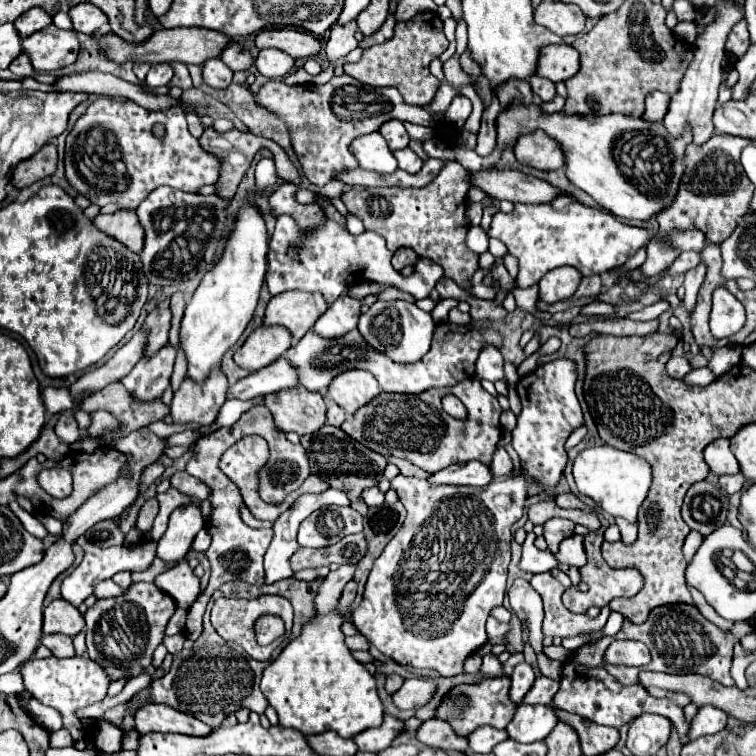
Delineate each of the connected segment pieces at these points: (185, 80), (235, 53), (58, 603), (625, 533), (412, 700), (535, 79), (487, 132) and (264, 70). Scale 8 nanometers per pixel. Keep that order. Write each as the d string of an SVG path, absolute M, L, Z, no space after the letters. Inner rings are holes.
M173 64L174 76L169 86L177 86L181 90L187 90L191 88L191 76L189 76L189 70L185 64Z
M231 42L231 46L227 46L227 50L223 50L223 54L219 54L219 60L223 60L233 72L247 70L253 64L253 58L249 56L249 52L245 52L237 42Z
M63 598L53 600L43 610L43 632L45 634L59 632L59 634L65 634L65 636L75 636L83 628L85 628L83 614Z
M617 518L617 526L619 526L619 530L621 530L621 540L623 540L623 542L627 542L627 544L635 542L637 526L633 526L633 524L627 524L623 518Z
M409 678L395 694L391 694L391 698L397 708L413 710L417 706L423 706L431 698L433 692L435 692L435 686L429 680Z
M533 74L529 78L529 84L531 84L533 92L539 96L539 100L543 100L543 102L549 102L555 96L555 84L547 78L539 78L539 74Z
M497 98L493 100L493 104L483 112L483 120L481 120L481 128L477 132L477 146L475 152L481 156L491 154L491 150L495 148L495 118L499 114L499 102Z
M271 48L271 50L259 52L255 66L267 78L285 78L293 70L295 60L291 56L287 56L285 52Z

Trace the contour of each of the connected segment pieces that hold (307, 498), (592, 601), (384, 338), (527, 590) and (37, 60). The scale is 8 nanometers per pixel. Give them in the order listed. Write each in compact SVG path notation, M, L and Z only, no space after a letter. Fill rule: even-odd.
M329 488L329 490L321 492L321 494L303 494L301 498L295 500L295 504L293 504L287 512L283 512L283 514L275 520L275 524L273 524L273 540L271 540L271 546L269 546L269 550L267 550L267 554L265 554L265 578L267 578L267 584L273 584L273 582L277 582L277 580L283 580L283 578L293 576L293 570L291 570L291 566L289 566L289 556L299 548L297 538L295 538L295 536L297 536L297 530L299 530L299 524L301 524L311 512L315 512L317 508L321 508L321 506L331 506L331 504L349 506L349 498L347 498L345 492L333 490L333 488Z
M600 517L601 527L599 530L589 530L585 536L583 536L583 546L585 546L585 554L587 554L587 564L579 568L579 574L581 574L581 582L579 584L587 584L589 588L583 592L579 590L579 584L571 584L565 592L563 592L563 604L567 606L567 610L571 612L581 612L585 614L587 608L591 606L607 606L613 598L617 596L635 596L635 592L641 590L643 586L643 578L637 570L633 568L625 568L625 570L615 570L611 566L607 566L607 562L601 556L601 542L603 542L603 532L605 528L609 526L607 519Z
M379 300L369 308L367 314L361 314L361 318L359 318L359 332L365 338L365 342L373 350L387 354L387 358L391 358L393 362L399 362L399 364L419 362L419 358L423 358L427 354L427 350L431 348L431 342L433 342L435 326L437 324L433 322L429 312L419 310L415 304L409 312L409 304L403 300L395 300L395 302Z
M519 578L509 588L507 598L509 598L511 610L517 612L519 620L529 622L529 642L535 648L535 652L539 652L539 648L543 648L543 634L541 634L543 602L539 594L531 588L531 584L525 578Z
M47 26L23 40L23 50L37 72L53 72L77 60L79 42L73 30Z

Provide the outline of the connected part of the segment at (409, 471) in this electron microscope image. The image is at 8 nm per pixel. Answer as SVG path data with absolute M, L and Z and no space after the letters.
M388 456L386 460L395 464L399 470L401 470L401 474L405 474L405 476L415 476L415 478L427 478L427 476L429 476L425 470L413 466L411 462L407 462L407 460L403 460L403 458Z

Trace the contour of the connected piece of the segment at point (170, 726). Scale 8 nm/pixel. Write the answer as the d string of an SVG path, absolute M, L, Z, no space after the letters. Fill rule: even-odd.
M147 704L135 712L135 730L145 732L177 732L189 736L205 736L213 728L199 722L191 714L183 714L171 706Z

